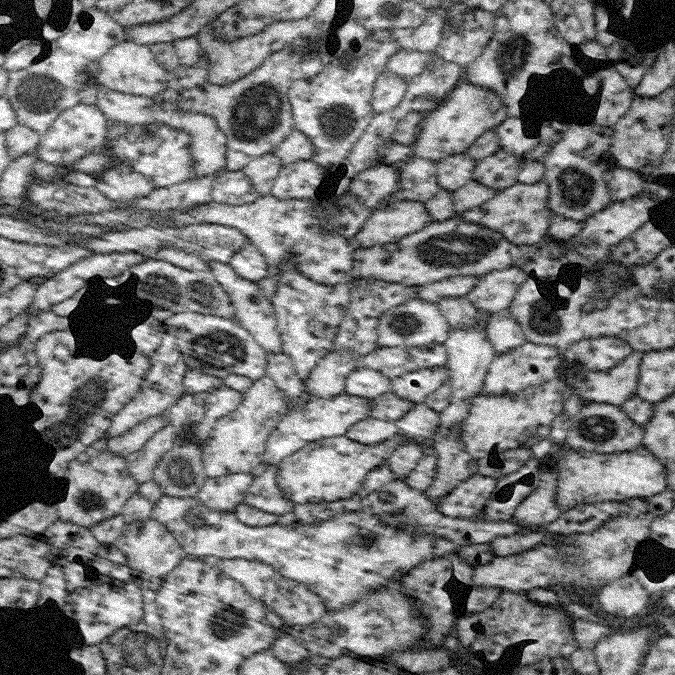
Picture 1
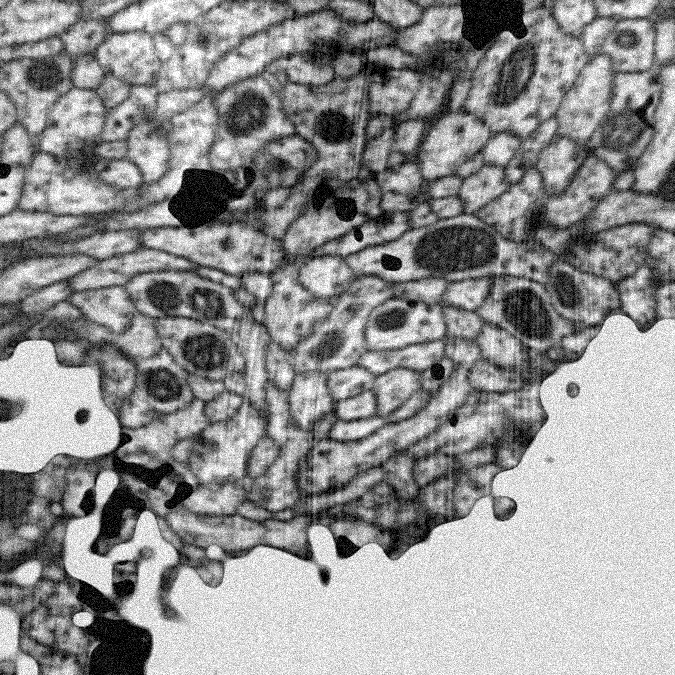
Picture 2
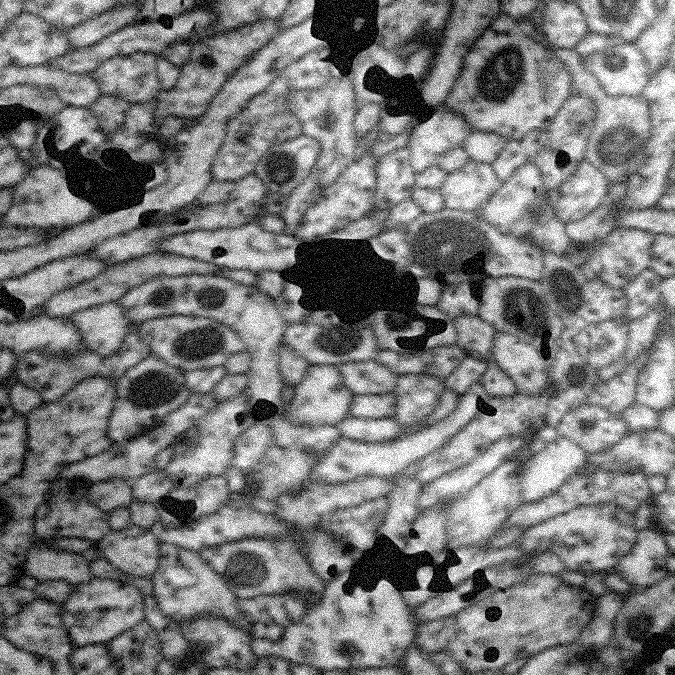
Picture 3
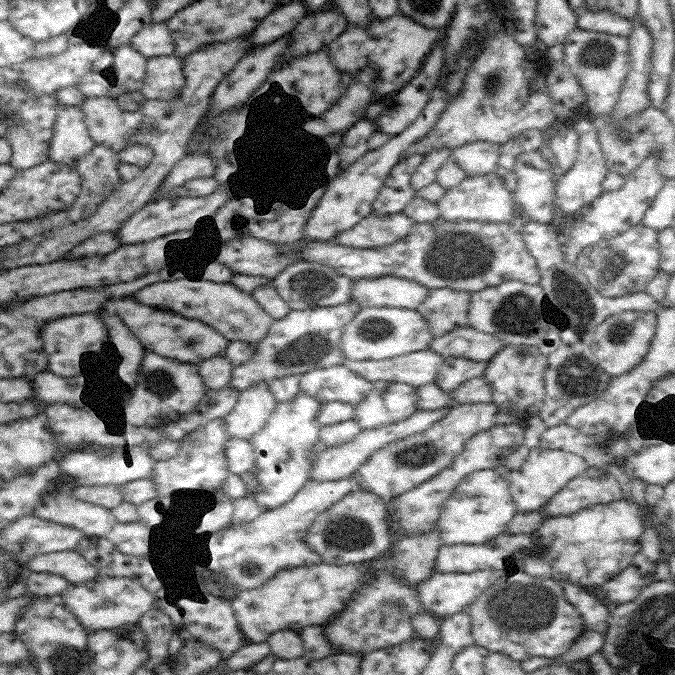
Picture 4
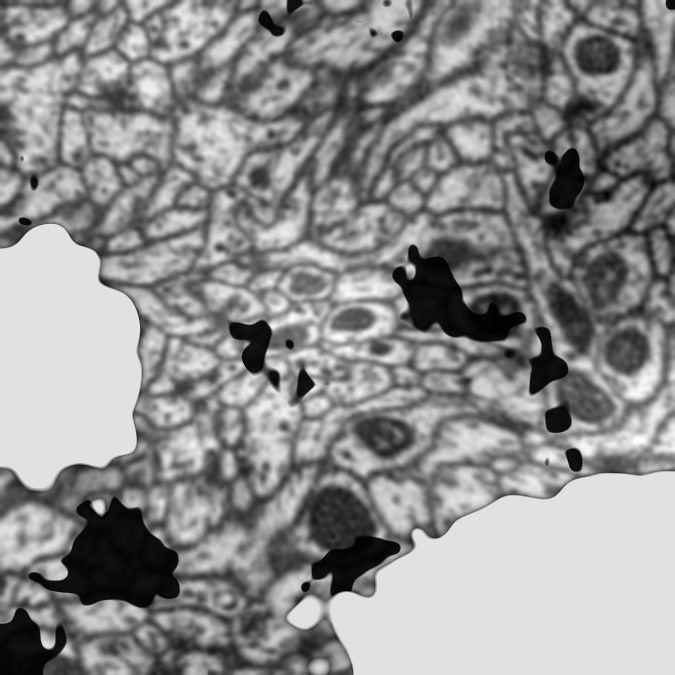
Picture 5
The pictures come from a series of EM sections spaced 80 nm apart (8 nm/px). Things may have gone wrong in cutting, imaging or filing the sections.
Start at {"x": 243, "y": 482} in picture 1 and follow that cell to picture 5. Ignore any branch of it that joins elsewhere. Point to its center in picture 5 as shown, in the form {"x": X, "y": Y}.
{"x": 188, "y": 511}

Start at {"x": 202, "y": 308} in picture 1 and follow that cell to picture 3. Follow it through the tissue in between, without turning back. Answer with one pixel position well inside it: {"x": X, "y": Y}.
{"x": 245, "y": 307}

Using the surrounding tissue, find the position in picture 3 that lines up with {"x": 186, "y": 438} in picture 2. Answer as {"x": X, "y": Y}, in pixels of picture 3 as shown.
{"x": 172, "y": 437}

